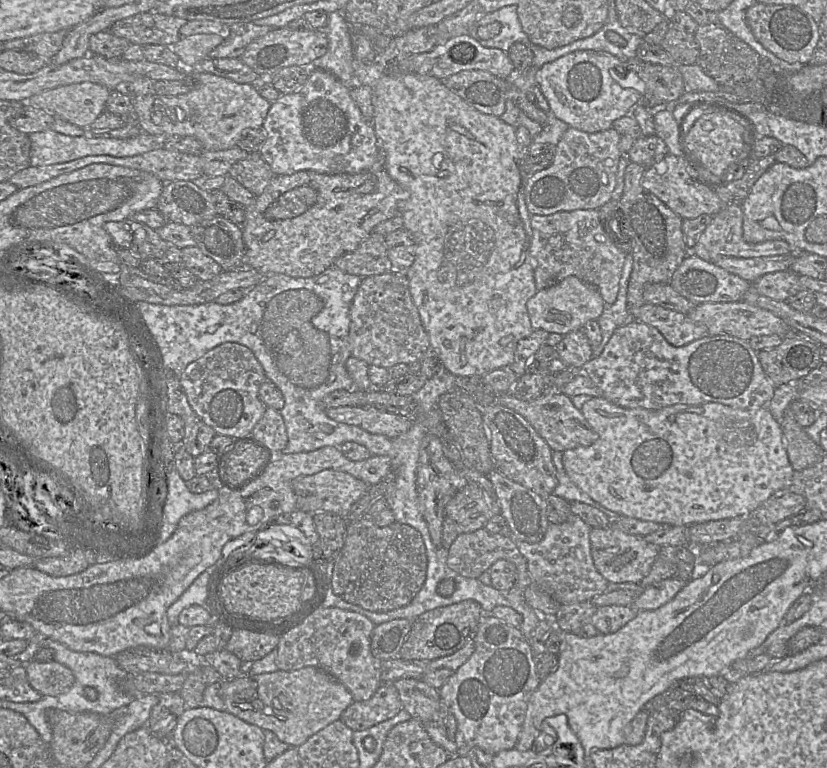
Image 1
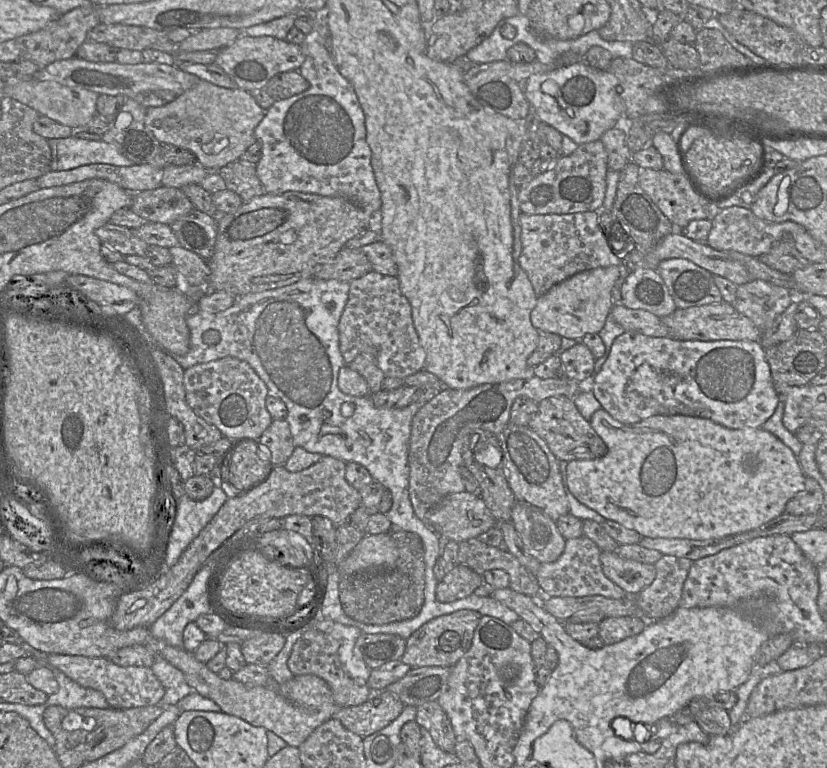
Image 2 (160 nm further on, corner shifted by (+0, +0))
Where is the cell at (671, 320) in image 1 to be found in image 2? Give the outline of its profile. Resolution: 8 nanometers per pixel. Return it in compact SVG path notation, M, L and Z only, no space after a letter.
M616 303L610 315L625 331L639 332L651 337L670 336L670 331L661 318L647 310L631 309Z

